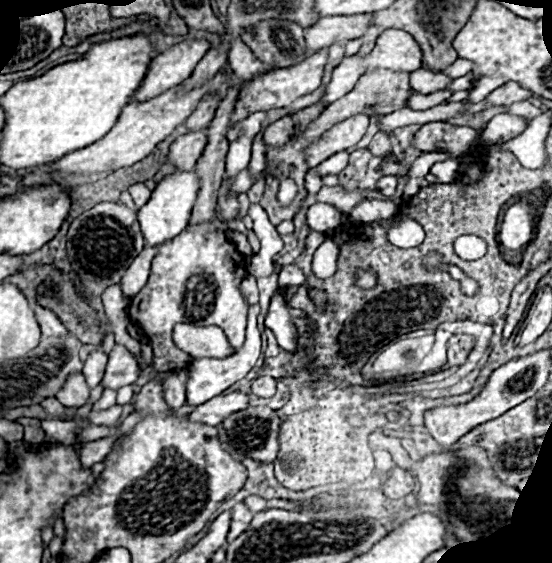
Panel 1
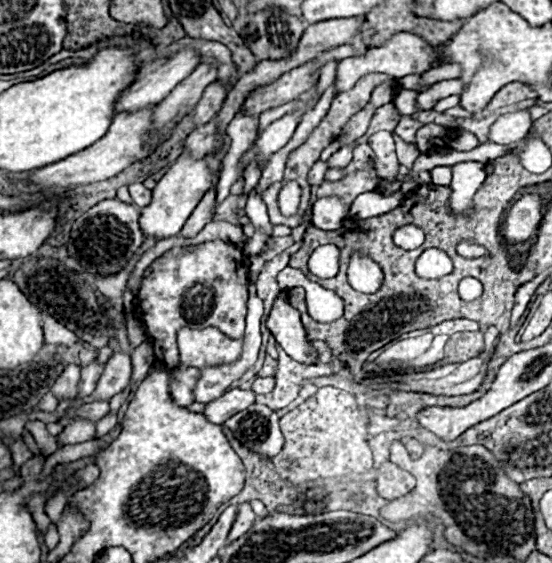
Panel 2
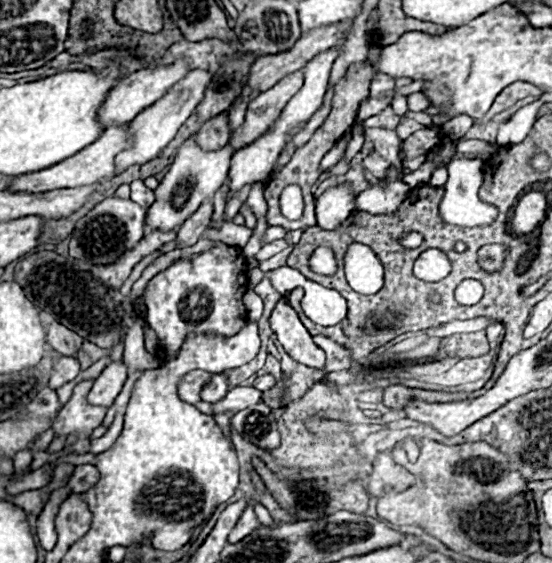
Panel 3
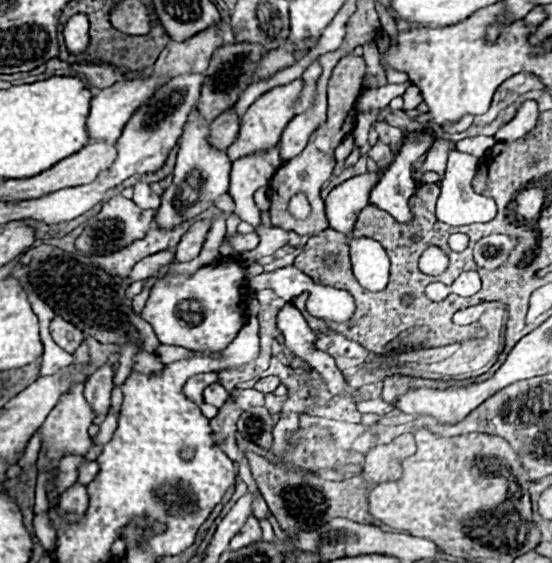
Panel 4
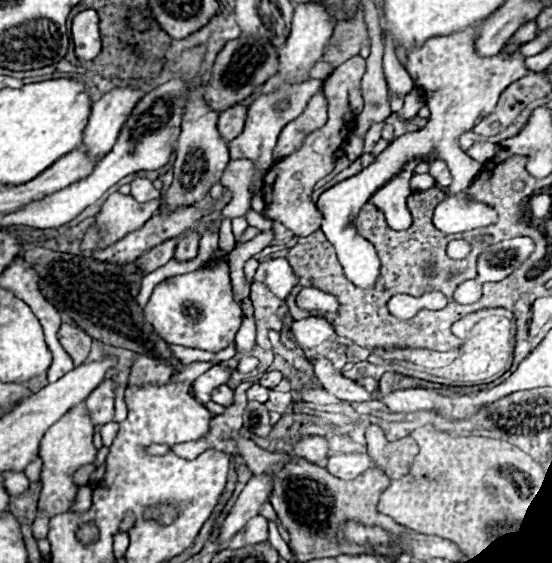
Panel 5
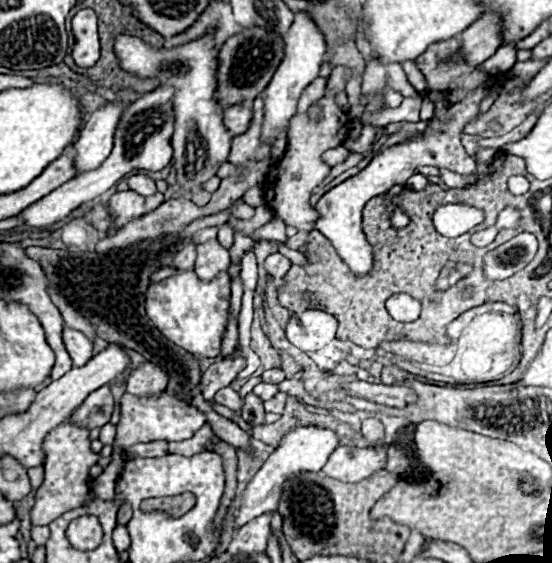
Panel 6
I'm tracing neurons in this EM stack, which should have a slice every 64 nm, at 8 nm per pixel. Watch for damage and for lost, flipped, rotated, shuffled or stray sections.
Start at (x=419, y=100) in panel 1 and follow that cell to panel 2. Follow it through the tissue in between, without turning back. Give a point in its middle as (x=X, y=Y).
(x=405, y=102)

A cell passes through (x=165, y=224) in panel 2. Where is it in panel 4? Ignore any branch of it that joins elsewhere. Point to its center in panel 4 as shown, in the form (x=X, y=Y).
(x=201, y=173)

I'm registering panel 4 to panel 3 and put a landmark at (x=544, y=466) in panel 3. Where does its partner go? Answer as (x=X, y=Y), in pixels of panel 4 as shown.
(x=539, y=462)

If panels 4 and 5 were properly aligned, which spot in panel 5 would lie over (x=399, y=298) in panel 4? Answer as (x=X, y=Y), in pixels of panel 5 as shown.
(x=393, y=303)

